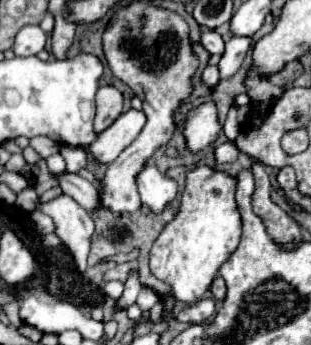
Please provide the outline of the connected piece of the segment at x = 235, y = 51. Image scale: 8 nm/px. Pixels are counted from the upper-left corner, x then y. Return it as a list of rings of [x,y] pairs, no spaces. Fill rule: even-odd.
[[[233,36],[233,38],[225,44],[225,52],[223,52],[221,60],[219,60],[221,80],[231,78],[231,76],[239,70],[241,62],[243,62],[249,46],[251,46],[251,42],[253,42],[251,36]]]

